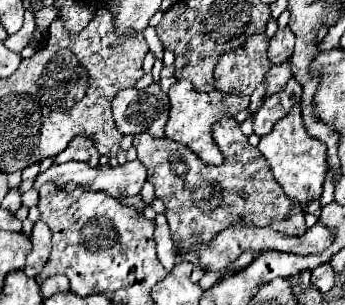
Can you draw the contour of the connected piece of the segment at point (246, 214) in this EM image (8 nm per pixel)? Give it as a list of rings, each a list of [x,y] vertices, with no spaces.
[[[233,117],[221,119],[213,127],[213,139],[225,157],[219,167],[203,163],[189,147],[167,137],[155,139],[143,131],[133,139],[137,157],[147,167],[147,181],[153,183],[155,197],[165,203],[165,217],[175,245],[187,251],[193,243],[209,241],[217,231],[237,223],[271,227],[285,235],[303,235],[307,225],[301,205],[287,199],[267,159],[257,147],[247,143],[239,123]]]

